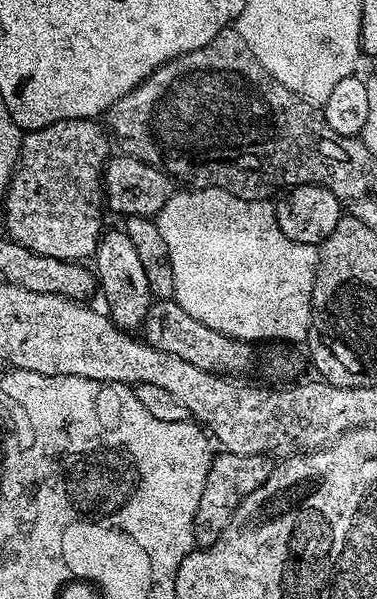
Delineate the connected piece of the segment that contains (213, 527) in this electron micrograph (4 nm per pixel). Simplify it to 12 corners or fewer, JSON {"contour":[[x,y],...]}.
{"contour":[[219,451],[202,481],[194,543],[224,534],[238,503],[264,486],[271,457]]}

